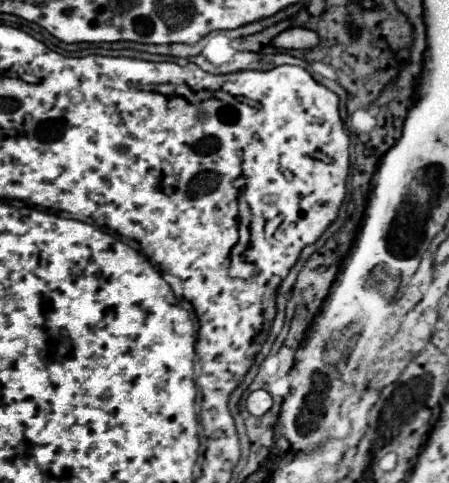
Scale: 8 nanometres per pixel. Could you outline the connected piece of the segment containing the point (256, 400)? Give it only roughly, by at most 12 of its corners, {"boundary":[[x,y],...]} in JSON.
{"boundary":[[264,389],[248,395],[246,407],[252,415],[264,415],[272,397]]}

